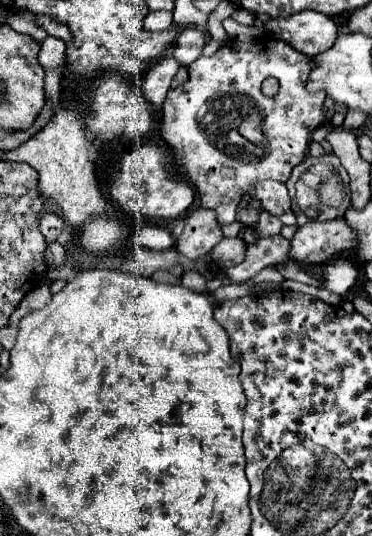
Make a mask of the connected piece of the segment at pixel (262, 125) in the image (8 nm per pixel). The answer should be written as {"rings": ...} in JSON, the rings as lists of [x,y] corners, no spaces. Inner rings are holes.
{"rings":[[[261,37],[251,43],[227,41],[215,55],[201,57],[189,65],[189,81],[169,89],[161,115],[161,137],[173,153],[175,171],[183,181],[189,181],[197,191],[201,205],[213,209],[221,225],[235,221],[239,201],[249,193],[249,187],[263,179],[275,179],[285,183],[299,161],[307,157],[311,133],[323,123],[325,93],[307,93],[305,85],[315,63],[291,49],[285,41],[275,37]],[[267,77],[275,77],[281,83],[277,97],[265,97],[261,83]]]}

